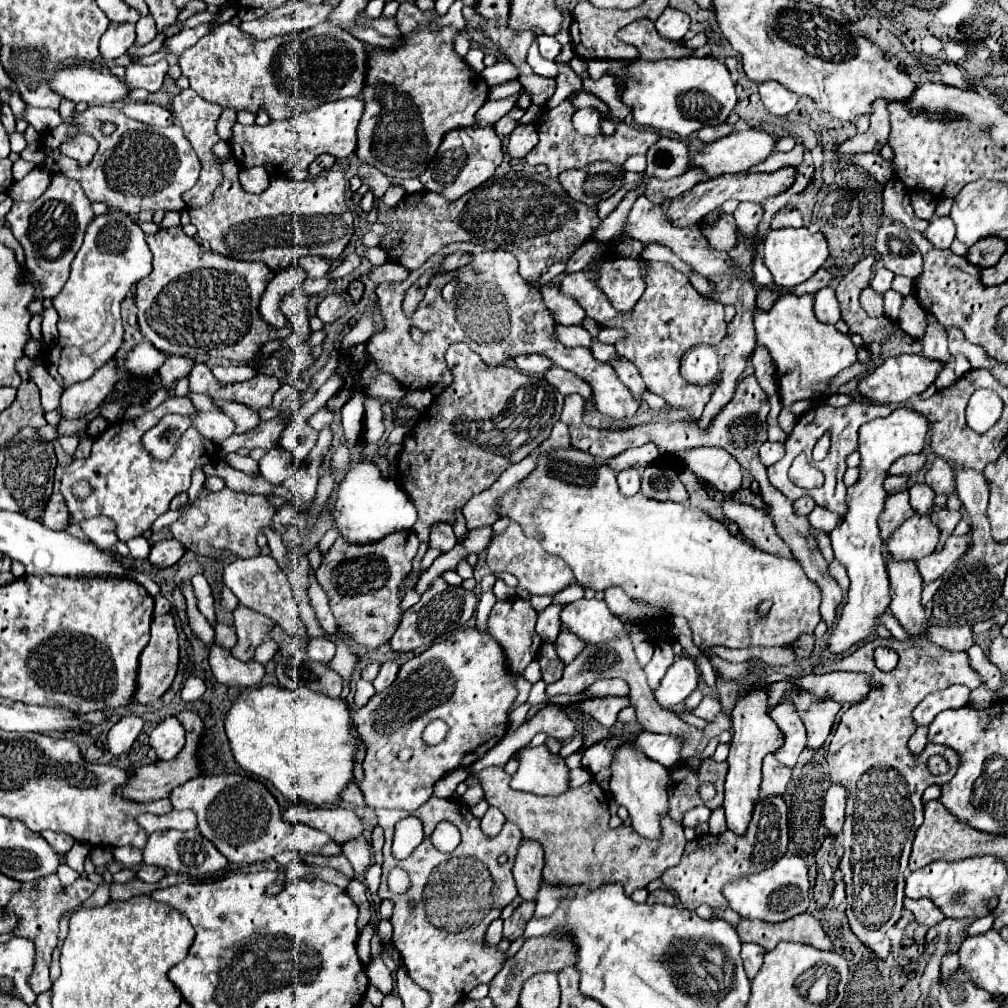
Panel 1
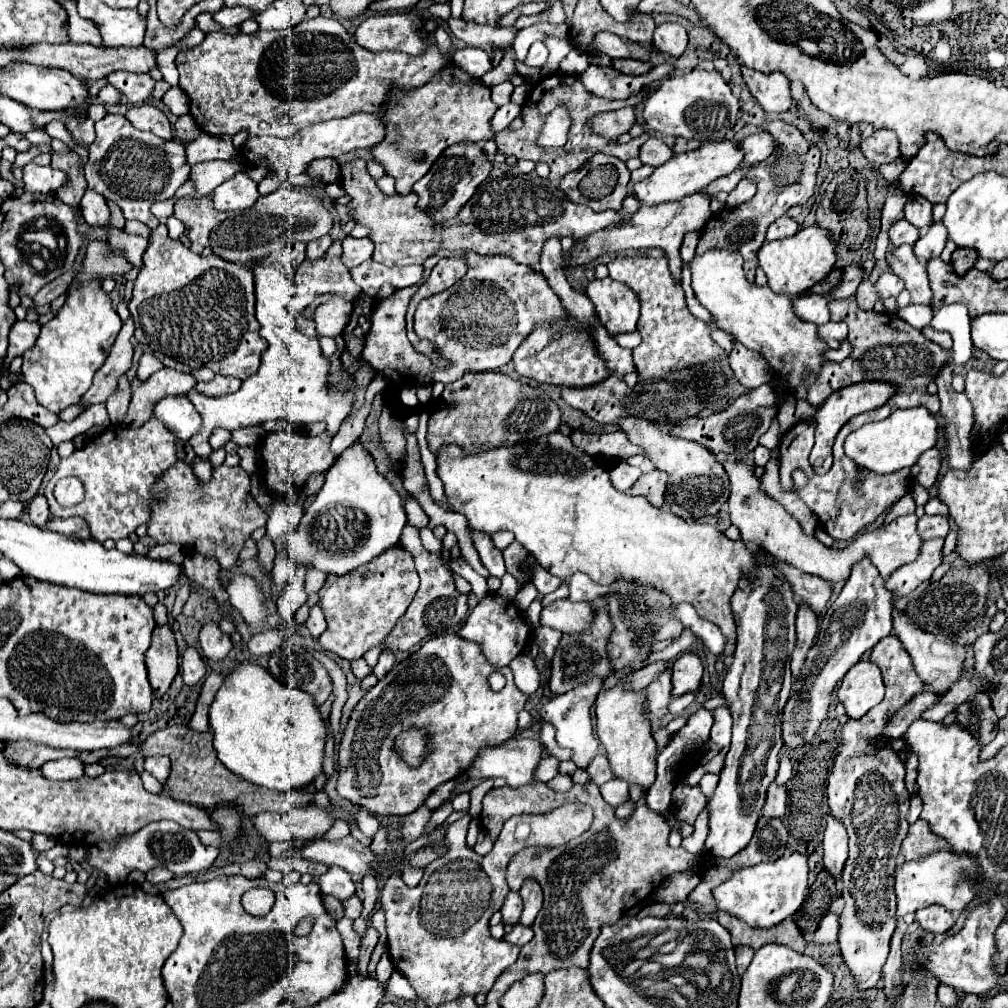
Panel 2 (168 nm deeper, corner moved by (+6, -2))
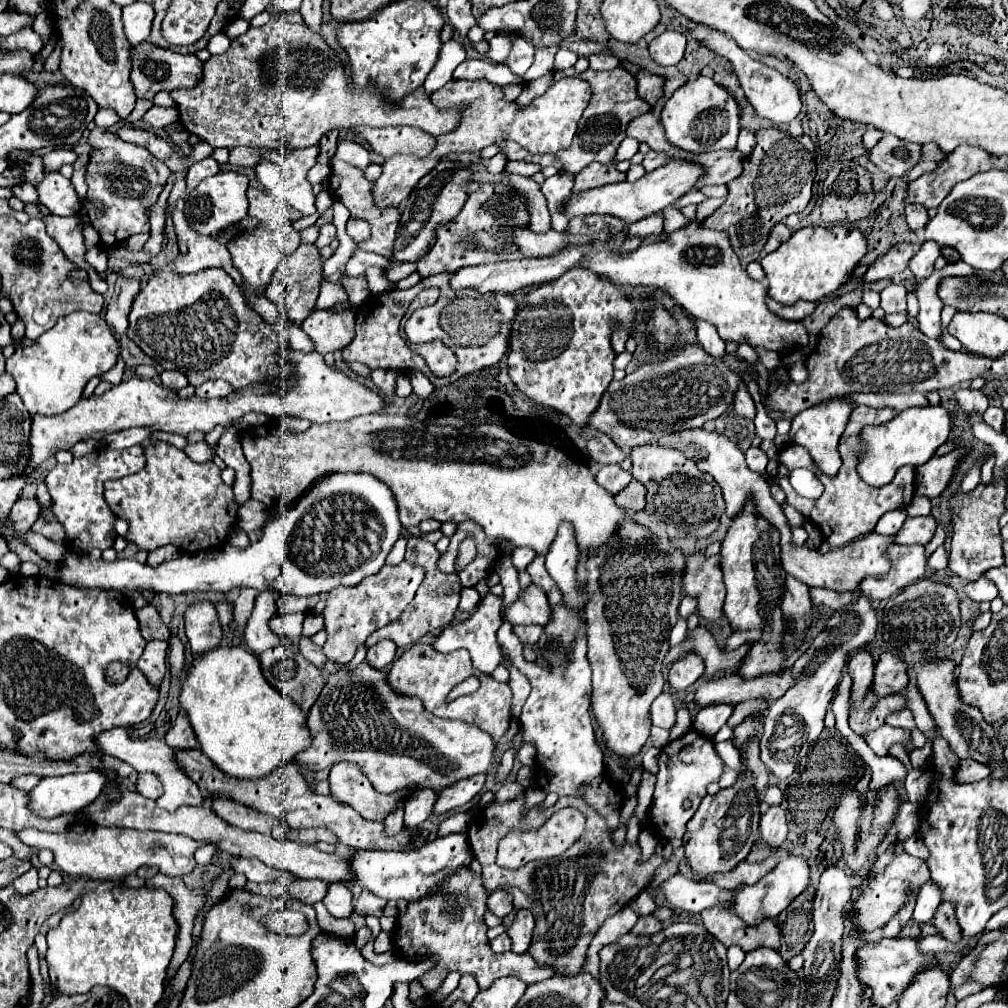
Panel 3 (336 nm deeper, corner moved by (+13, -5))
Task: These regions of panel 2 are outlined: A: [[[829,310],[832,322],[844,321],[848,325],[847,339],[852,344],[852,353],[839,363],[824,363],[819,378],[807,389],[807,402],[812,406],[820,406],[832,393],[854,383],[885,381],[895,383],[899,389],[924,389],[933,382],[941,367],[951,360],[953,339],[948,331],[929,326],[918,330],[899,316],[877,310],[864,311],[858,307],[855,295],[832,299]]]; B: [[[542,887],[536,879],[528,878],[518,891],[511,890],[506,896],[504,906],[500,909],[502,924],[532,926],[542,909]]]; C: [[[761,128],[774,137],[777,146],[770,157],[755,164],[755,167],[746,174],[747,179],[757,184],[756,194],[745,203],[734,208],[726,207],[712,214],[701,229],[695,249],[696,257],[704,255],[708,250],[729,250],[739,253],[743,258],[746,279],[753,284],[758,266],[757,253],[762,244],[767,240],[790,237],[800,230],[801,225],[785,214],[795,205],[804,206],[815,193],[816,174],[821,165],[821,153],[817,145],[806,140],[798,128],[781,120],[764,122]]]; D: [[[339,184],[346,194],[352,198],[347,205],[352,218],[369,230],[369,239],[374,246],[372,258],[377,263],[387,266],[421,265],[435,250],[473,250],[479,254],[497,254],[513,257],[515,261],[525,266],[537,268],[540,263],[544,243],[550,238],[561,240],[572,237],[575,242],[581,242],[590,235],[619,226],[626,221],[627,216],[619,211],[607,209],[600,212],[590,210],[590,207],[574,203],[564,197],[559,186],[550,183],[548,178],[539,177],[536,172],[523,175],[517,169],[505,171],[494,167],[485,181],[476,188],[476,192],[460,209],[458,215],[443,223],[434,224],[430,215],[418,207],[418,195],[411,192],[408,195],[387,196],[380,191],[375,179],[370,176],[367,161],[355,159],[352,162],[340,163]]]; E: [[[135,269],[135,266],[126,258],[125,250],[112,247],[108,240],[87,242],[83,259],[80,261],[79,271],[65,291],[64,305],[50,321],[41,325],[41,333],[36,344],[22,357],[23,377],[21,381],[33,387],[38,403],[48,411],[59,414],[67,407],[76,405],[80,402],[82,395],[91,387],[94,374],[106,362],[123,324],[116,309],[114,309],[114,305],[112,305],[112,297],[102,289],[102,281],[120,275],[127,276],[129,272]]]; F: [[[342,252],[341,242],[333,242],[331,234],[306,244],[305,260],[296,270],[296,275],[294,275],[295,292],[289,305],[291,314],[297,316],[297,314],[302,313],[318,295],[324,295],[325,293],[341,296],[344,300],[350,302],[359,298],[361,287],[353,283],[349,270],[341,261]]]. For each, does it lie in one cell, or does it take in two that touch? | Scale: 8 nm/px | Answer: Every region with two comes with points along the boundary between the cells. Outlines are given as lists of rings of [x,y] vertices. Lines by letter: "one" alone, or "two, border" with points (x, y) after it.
A: two, border (921, 330), (929, 340), (950, 350)
B: two, border (517, 891), (522, 902), (519, 923)
C: two, border (785, 215), (779, 216), (766, 229), (767, 239)
D: one
E: one
F: two, border (333, 242), (322, 257), (313, 261), (305, 260)

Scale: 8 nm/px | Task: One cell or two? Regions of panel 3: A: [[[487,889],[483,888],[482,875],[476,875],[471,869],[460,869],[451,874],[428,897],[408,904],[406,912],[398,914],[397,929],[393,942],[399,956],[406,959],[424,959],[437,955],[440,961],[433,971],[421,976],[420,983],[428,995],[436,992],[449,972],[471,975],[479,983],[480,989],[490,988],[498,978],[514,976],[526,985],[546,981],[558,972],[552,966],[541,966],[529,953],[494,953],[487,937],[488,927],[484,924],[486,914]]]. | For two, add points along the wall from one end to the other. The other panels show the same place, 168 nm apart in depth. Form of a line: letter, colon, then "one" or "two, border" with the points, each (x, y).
A: one

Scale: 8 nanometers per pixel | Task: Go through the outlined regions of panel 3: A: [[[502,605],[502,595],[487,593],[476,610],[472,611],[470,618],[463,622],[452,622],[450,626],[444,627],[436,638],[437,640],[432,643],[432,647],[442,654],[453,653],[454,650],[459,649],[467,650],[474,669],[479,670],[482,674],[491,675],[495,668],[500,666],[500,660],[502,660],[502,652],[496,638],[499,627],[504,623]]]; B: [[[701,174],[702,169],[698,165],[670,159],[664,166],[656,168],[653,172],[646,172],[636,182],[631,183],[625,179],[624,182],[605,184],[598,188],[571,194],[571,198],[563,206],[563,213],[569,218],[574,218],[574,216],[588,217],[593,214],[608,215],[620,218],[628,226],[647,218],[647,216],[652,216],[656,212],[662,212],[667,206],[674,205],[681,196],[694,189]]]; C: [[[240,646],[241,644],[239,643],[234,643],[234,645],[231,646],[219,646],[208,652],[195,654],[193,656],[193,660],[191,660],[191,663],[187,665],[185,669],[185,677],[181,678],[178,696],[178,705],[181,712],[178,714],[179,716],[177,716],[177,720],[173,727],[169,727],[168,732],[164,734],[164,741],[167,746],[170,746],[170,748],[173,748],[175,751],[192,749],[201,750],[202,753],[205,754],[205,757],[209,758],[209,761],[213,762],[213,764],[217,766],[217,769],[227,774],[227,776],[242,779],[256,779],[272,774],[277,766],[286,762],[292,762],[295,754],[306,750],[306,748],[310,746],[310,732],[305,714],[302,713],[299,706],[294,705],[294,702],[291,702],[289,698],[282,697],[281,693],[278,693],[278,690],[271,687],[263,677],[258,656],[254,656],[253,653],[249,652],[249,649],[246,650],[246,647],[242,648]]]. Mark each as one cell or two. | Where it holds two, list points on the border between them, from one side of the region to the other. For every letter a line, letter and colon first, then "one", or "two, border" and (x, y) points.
A: one
B: one
C: two, border (181, 712), (185, 715), (192, 729), (198, 748)

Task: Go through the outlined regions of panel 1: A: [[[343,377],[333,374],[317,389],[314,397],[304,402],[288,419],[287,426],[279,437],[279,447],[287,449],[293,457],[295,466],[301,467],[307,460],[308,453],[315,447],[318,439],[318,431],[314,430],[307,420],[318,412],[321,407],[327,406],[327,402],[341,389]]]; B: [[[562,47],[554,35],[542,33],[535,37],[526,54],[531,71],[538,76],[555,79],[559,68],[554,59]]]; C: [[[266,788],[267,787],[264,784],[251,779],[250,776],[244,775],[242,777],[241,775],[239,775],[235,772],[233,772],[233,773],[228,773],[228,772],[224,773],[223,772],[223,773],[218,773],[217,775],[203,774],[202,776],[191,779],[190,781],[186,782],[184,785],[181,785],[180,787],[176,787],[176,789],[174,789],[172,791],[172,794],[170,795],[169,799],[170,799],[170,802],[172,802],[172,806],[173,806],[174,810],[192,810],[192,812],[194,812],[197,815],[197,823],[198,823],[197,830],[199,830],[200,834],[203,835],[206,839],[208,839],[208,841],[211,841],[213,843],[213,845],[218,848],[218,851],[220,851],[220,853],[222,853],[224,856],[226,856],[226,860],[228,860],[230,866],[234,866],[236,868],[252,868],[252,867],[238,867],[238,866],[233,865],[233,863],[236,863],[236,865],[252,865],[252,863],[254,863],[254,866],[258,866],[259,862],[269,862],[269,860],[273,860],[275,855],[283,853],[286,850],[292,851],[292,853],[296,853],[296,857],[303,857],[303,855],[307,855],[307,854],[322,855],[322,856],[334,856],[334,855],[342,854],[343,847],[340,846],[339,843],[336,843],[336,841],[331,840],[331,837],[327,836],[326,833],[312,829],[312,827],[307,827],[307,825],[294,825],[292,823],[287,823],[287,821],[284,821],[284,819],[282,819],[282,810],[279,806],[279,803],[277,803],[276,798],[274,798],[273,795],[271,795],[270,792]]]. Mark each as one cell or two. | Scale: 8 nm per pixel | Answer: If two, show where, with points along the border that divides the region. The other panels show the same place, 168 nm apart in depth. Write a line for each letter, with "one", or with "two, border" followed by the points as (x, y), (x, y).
A: one
B: two, border (535, 38), (539, 52), (546, 59), (553, 60)
C: one

